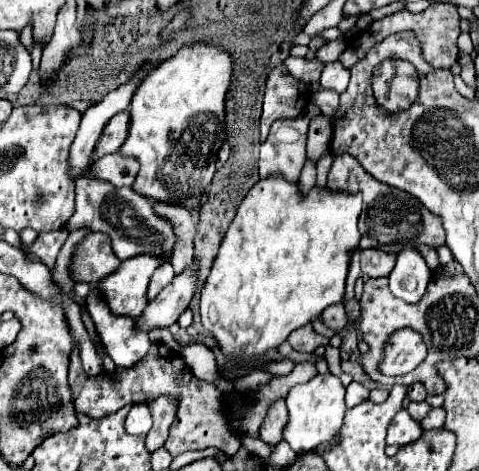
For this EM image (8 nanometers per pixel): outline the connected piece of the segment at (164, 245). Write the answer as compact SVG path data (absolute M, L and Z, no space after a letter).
M91 156L87 174L81 174L75 180L75 214L67 222L67 230L77 230L81 226L91 228L93 232L105 232L111 236L113 252L117 254L119 260L133 258L137 254L165 254L169 256L175 246L175 236L171 232L171 226L163 222L153 212L153 206L147 198L135 194L131 188L113 188L109 182L99 180L91 174L91 166L95 164L95 158Z

